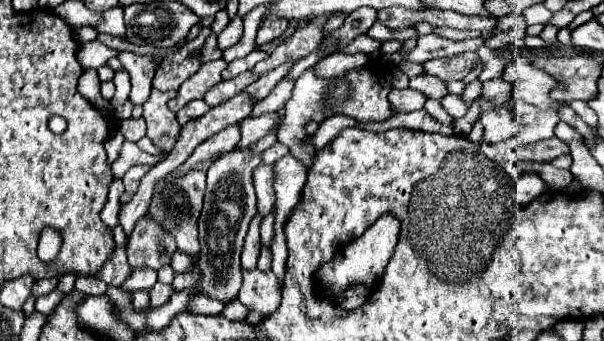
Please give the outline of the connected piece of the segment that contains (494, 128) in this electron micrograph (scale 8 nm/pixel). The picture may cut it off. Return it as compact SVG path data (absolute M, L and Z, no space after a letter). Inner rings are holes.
M499 105L499 107L485 111L483 127L485 127L485 141L501 143L501 141L513 137L521 125L519 125L519 121L513 119L507 105Z

